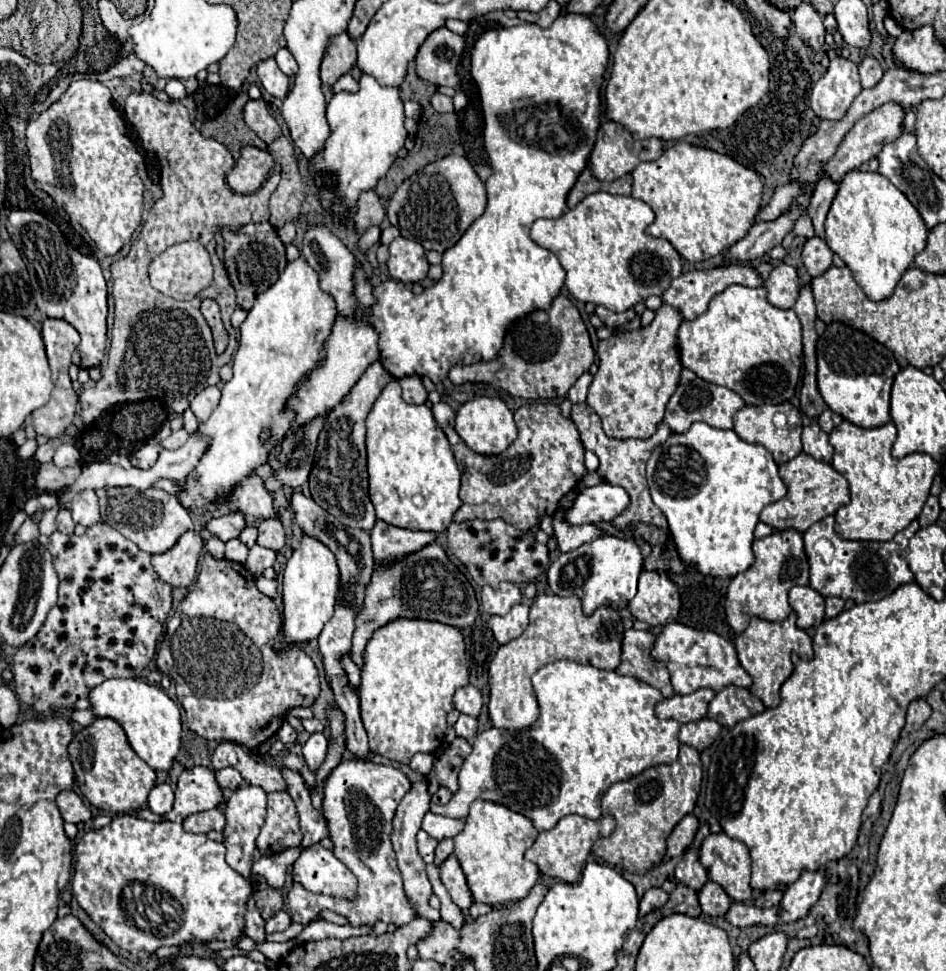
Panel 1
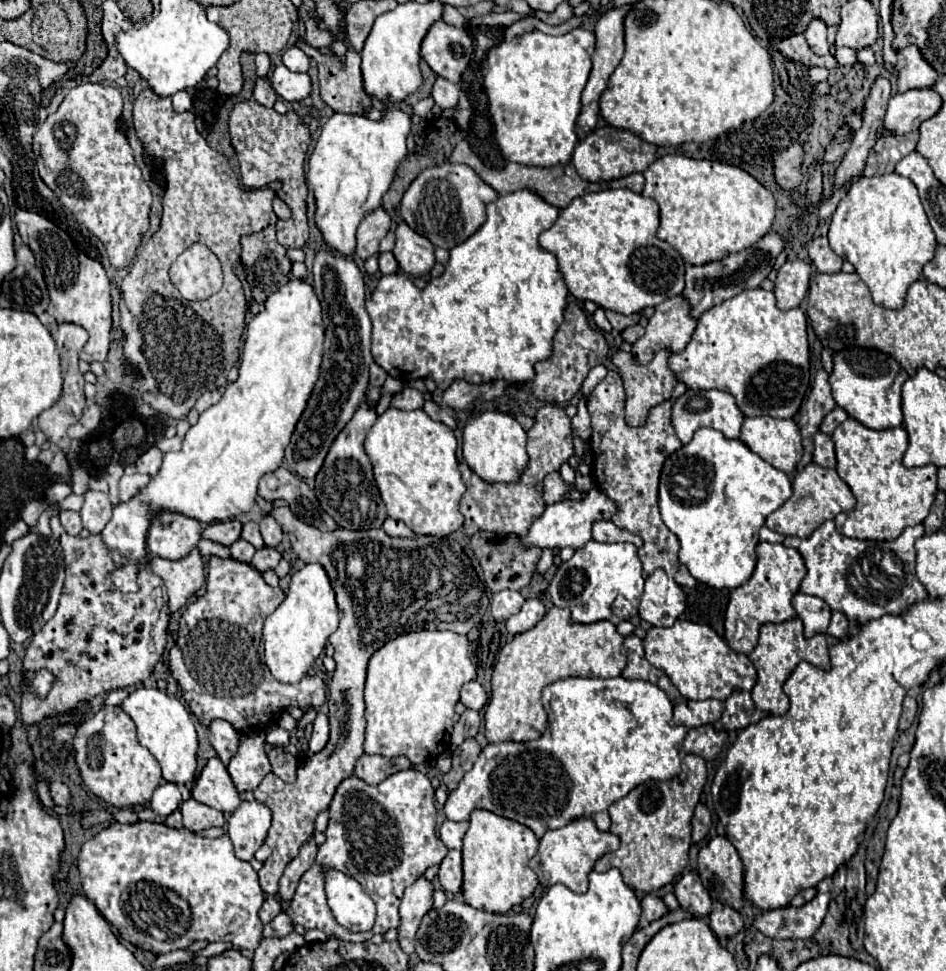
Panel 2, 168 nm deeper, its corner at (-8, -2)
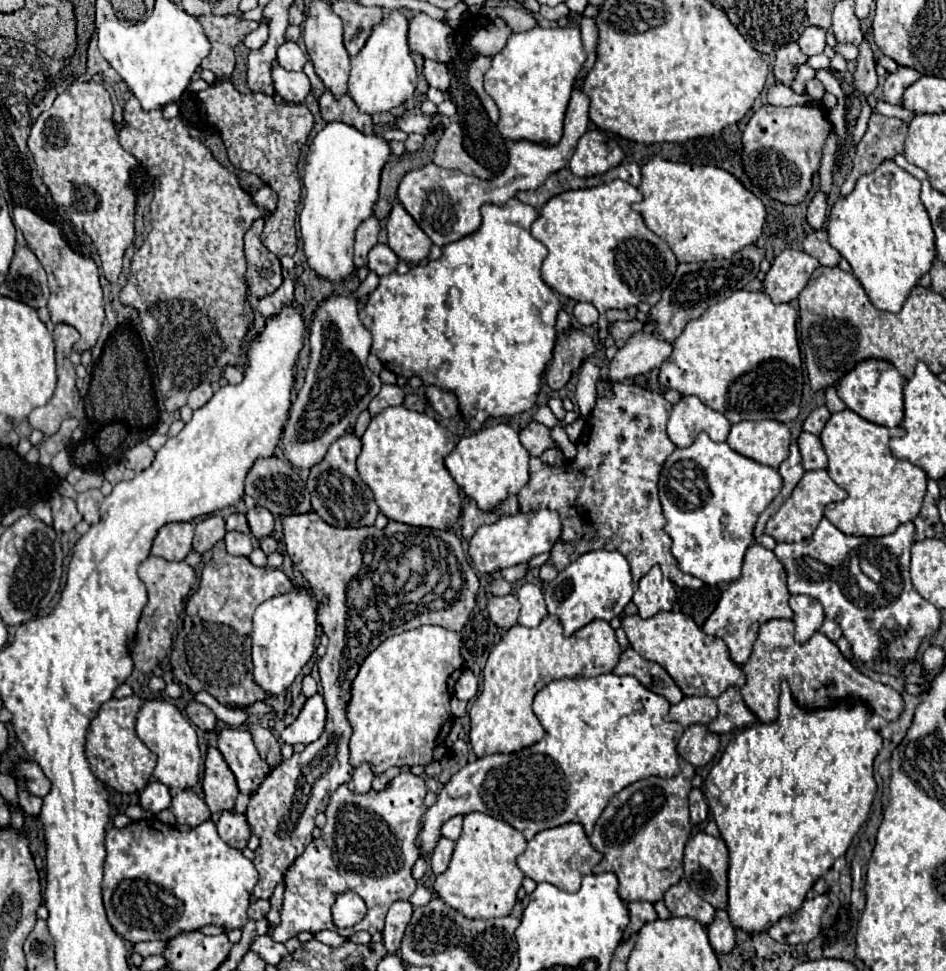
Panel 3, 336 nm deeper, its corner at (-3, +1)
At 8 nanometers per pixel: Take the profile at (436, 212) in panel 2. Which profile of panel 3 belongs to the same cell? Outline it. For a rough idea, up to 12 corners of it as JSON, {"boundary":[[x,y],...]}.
{"boundary":[[574,88],[554,146],[514,142],[496,180],[426,164],[398,200],[436,246],[480,226],[482,204],[506,204],[568,166],[588,130]]}

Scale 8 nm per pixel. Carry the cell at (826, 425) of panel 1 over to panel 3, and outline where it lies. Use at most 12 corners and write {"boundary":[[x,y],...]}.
{"boundary":[[826,406],[816,408],[806,420],[804,430],[820,434],[830,418]]}

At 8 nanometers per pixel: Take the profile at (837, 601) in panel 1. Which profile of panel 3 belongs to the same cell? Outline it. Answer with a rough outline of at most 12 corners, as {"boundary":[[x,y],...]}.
{"boundary":[[824,620],[820,632],[828,640],[838,642],[842,636],[836,620]]}

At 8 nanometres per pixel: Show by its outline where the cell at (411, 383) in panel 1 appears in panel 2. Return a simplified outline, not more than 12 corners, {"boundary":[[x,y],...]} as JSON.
{"boundary":[[405,387],[395,393],[391,407],[413,411],[423,407],[423,395]]}

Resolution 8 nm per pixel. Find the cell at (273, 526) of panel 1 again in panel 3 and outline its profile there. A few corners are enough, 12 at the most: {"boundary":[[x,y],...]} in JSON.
{"boundary":[[256,506],[246,512],[252,534],[258,540],[272,534],[274,516]]}

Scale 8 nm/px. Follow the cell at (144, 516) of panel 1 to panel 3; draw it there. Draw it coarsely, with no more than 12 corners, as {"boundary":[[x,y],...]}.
{"boundary":[[190,522],[164,524],[152,554],[184,560],[192,550]]}

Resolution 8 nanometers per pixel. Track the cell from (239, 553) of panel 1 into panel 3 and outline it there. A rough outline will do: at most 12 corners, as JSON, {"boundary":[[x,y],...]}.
{"boundary":[[226,532],[226,550],[236,556],[250,556],[252,542],[242,532]]}

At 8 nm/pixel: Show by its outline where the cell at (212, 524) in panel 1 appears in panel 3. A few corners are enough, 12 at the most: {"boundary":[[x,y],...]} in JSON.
{"boundary":[[220,514],[196,524],[194,550],[204,554],[226,534]]}

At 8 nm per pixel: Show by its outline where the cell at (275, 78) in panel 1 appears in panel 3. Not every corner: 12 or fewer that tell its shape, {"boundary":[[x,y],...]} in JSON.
{"boundary":[[272,68],[276,94],[300,104],[310,92],[304,72]]}

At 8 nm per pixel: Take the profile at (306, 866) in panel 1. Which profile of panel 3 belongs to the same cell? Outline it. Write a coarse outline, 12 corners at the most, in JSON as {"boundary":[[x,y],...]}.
{"boundary":[[342,892],[332,904],[338,928],[364,918],[366,904],[356,892]]}

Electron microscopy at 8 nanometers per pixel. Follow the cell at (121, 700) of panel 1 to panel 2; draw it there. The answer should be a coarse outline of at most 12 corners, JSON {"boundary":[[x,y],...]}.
{"boundary":[[159,689],[121,707],[175,785],[197,773],[191,713]]}

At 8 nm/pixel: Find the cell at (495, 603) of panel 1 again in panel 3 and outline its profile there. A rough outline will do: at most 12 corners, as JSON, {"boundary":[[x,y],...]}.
{"boundary":[[514,594],[488,600],[490,620],[500,628],[516,624],[520,604]]}

